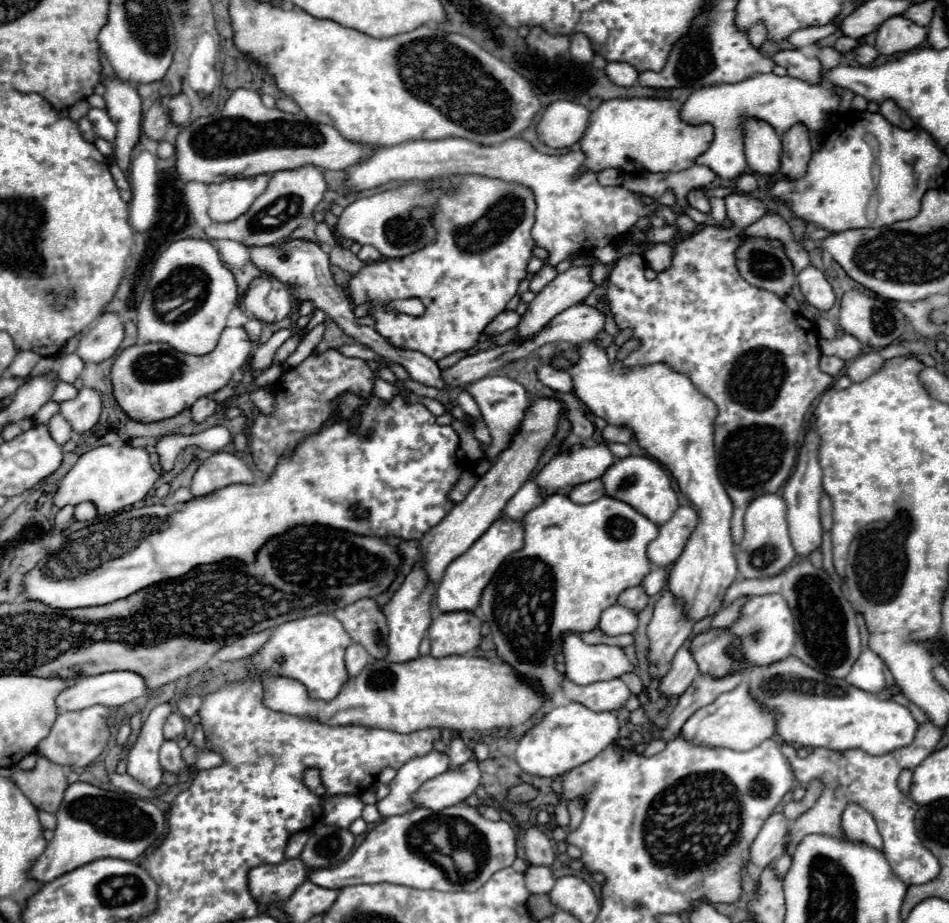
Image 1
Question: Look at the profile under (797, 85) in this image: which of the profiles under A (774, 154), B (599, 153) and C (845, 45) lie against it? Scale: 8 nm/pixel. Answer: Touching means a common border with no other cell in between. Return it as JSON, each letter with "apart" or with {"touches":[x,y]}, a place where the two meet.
{"A":{"touches":[743,135]},"B":{"touches":[697,125]},"C":"apart"}

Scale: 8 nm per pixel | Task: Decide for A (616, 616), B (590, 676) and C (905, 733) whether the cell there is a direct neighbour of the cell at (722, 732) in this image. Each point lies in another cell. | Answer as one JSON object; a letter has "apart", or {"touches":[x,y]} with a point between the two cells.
{"A":"apart","B":"apart","C":{"touches":[764,705]}}

